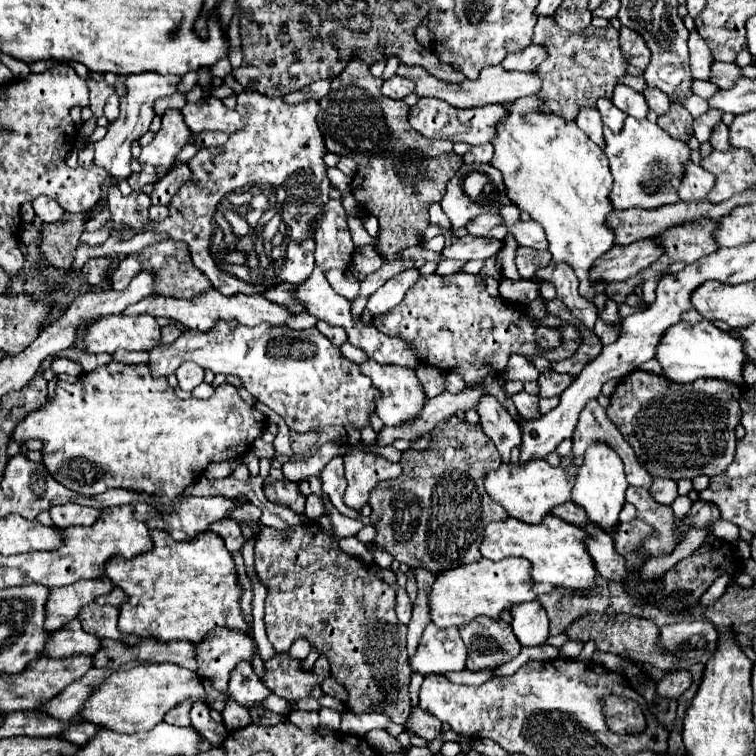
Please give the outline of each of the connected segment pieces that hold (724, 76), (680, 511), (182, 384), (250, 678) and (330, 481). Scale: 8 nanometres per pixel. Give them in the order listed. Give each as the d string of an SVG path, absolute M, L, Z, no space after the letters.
M712 63L712 77L710 81L716 83L720 89L732 89L732 85L742 79L742 69L736 63Z
M678 497L678 499L672 503L672 511L674 511L676 517L684 517L684 515L688 513L690 505L692 505L692 499L690 499L690 497Z
M188 361L176 369L176 377L178 377L178 387L182 391L192 391L196 385L200 385L204 381L204 369L200 369L200 365Z
M240 663L234 667L234 671L230 673L230 695L234 697L234 701L242 707L246 707L248 711L252 709L264 709L264 701L270 695L270 691L266 689L266 685L258 679L258 675L254 673L250 663Z
M334 457L324 473L320 473L322 479L322 489L330 495L332 505L338 509L340 515L350 517L350 519L362 519L362 513L344 505L344 489L346 489L346 479L344 479L344 461L342 457Z

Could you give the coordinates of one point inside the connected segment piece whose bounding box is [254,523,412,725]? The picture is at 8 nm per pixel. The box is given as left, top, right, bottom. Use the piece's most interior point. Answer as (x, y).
(335, 601)

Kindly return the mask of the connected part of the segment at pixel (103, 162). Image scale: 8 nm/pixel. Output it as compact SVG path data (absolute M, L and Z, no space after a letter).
M152 72L129 75L126 79L128 93L124 97L120 97L120 115L118 115L118 119L108 125L106 137L94 143L94 151L96 151L94 163L108 169L112 177L128 179L128 175L132 173L132 169L130 169L130 159L132 159L130 143L134 139L140 139L148 131L148 127L152 123L152 117L154 117L154 109L152 109L154 101L158 97L166 97L166 95L176 93L178 81L181 81L181 77L162 76Z

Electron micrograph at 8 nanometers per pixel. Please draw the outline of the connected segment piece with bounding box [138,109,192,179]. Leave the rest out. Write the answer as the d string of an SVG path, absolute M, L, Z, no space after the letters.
M168 109L162 115L162 127L154 141L146 145L138 157L138 163L152 163L156 167L156 177L162 179L170 167L176 163L176 155L188 145L192 131L186 127L182 113L178 109Z

